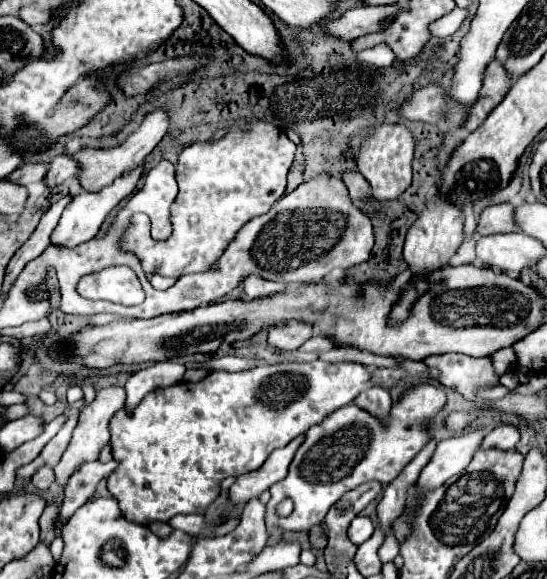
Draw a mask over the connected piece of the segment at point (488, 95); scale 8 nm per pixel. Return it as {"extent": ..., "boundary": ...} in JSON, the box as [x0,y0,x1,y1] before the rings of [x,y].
{"extent":[466,60,512,132],"boundary":[[[492,60],[488,64],[488,74],[492,74],[492,78],[484,82],[484,90],[480,92],[480,102],[472,106],[472,118],[468,118],[468,126],[466,126],[468,132],[476,130],[486,120],[486,116],[502,102],[502,98],[512,86],[512,74],[504,68],[500,60]]]}

